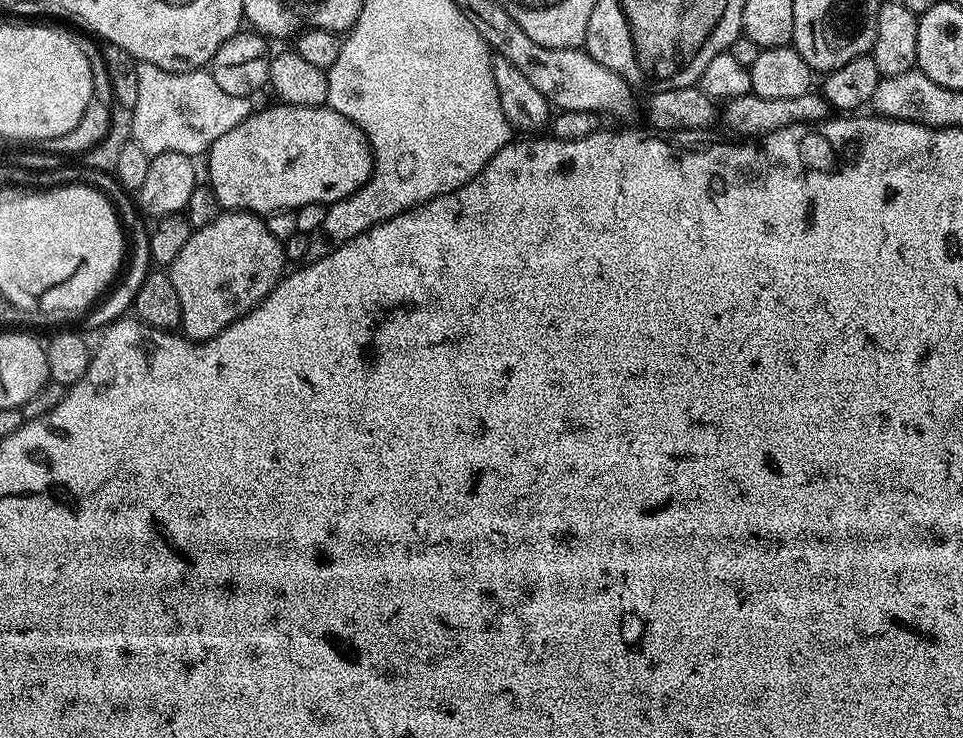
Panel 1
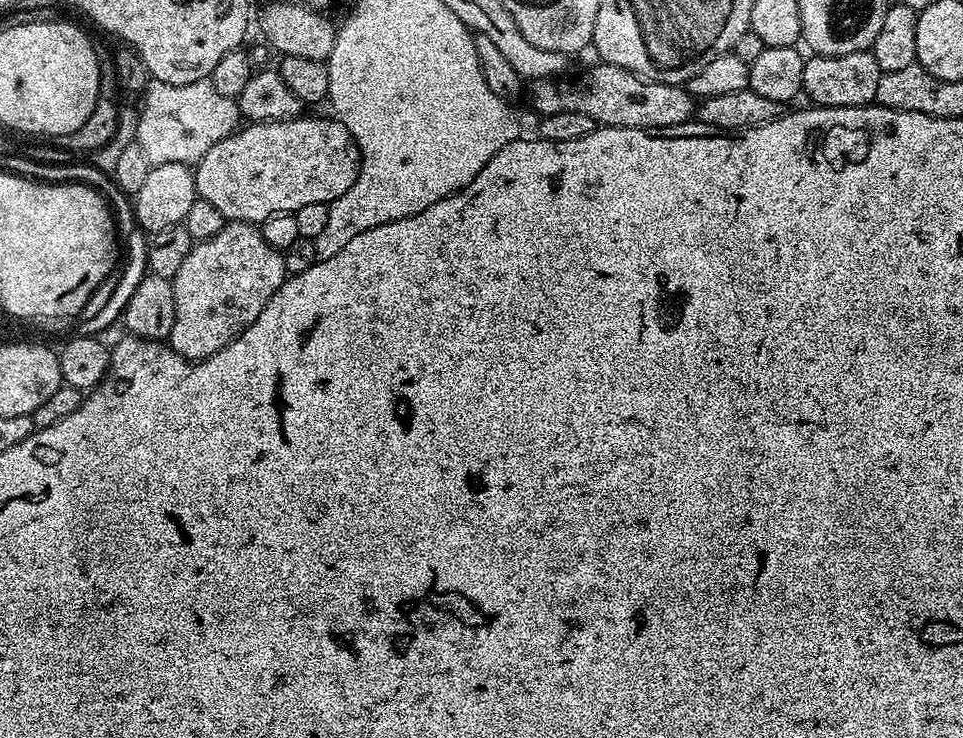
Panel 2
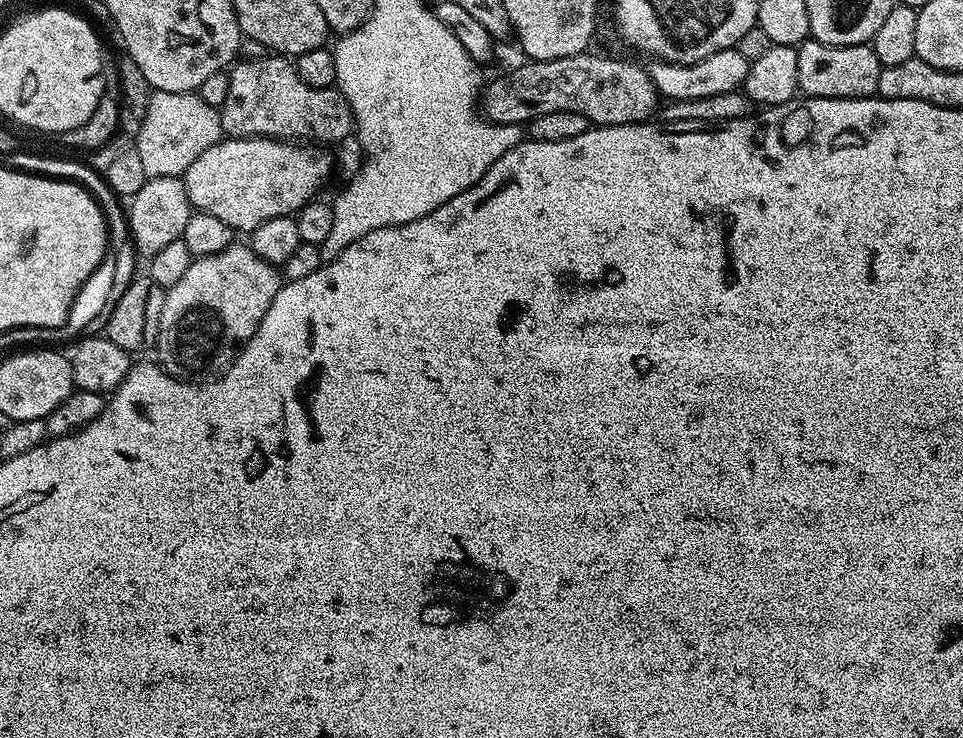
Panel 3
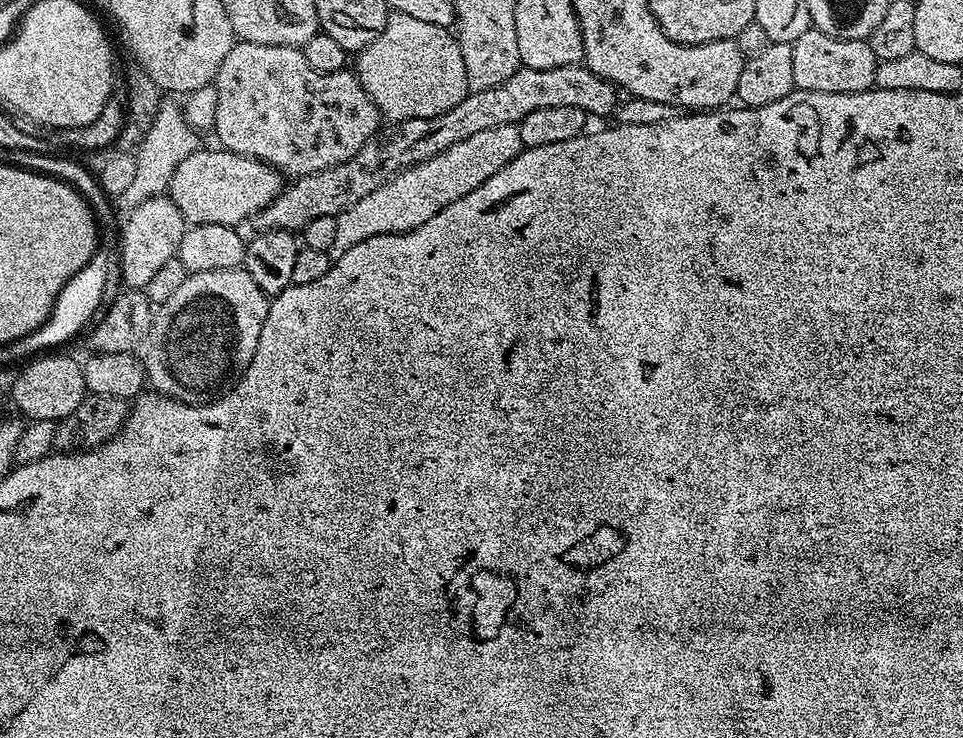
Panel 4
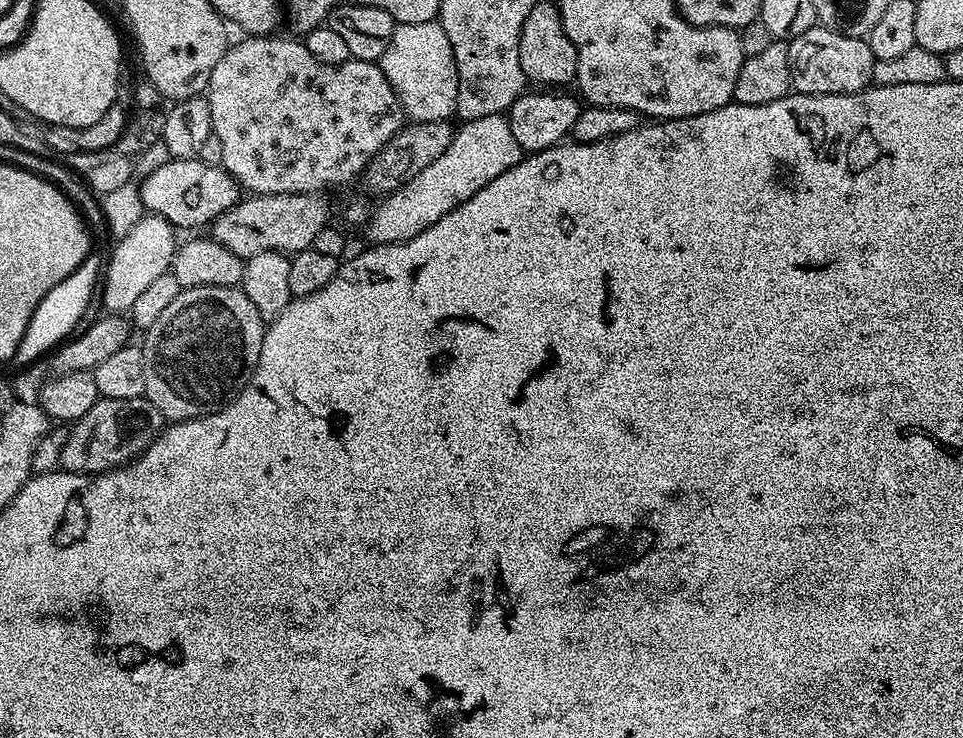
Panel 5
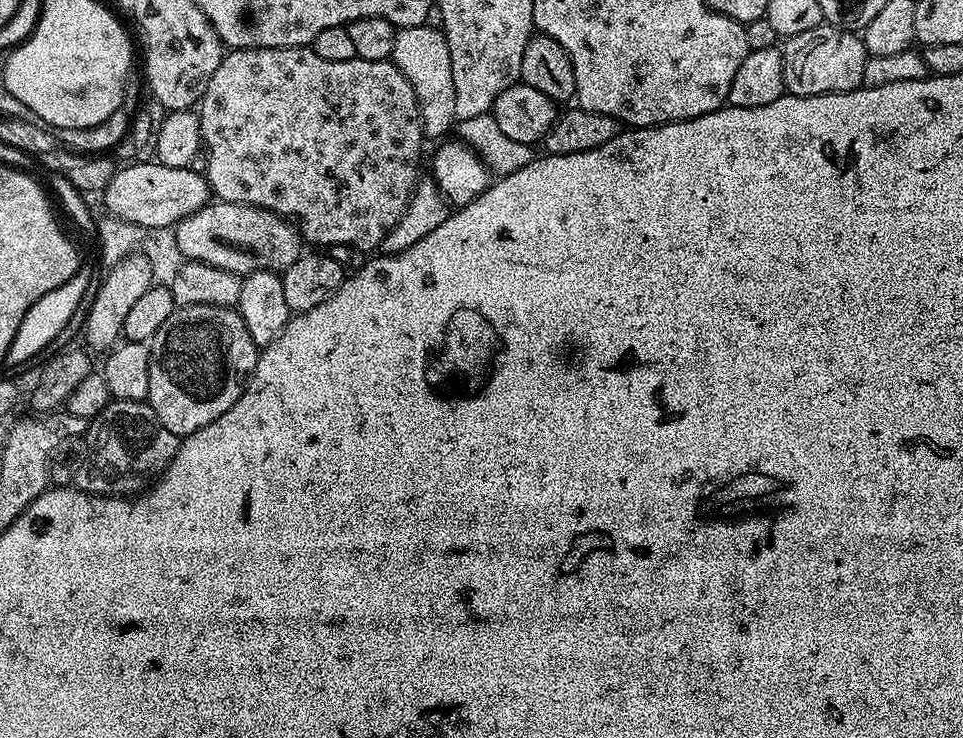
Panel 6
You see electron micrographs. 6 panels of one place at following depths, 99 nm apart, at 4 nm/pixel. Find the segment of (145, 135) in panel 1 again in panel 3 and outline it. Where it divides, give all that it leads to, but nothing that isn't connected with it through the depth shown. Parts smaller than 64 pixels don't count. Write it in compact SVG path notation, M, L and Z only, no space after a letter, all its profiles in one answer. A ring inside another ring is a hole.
M153 91L149 104L145 108L140 122L140 133L134 143L138 158L142 158L142 167L150 178L183 177L184 172L194 162L194 158L206 154L224 136L224 127L217 108L210 106L196 92L157 92Z

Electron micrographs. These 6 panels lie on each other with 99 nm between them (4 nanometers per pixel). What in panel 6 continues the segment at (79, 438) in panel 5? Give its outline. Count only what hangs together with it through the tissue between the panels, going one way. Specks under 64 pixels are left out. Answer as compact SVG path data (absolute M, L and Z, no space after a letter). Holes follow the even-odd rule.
M112 399L97 416L92 417L88 431L84 433L84 457L76 471L75 487L81 492L91 492L98 496L131 496L139 494L149 487L167 468L168 463L180 448L180 440L158 422L158 414L143 400L130 402L129 400Z

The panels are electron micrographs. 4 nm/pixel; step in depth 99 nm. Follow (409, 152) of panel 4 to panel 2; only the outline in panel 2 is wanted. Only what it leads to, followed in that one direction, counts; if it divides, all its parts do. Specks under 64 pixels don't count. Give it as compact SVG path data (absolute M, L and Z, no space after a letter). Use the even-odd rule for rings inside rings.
M596 62L581 80L568 79L538 80L531 85L532 108L537 112L537 117L577 112L594 118L597 125L606 128L659 130L687 124L694 116L694 97L687 87L642 80L630 70L613 64Z

